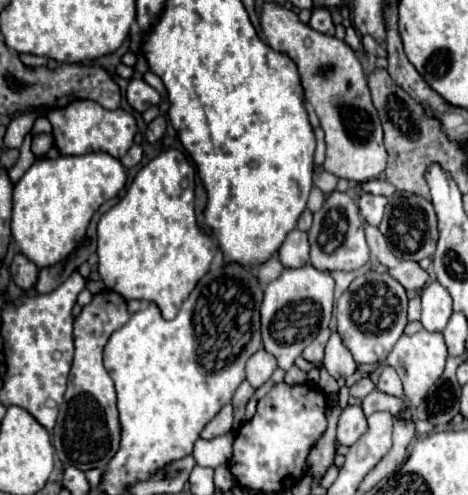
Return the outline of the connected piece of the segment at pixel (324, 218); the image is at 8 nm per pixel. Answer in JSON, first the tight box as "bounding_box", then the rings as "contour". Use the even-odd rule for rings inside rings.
{"bounding_box":[309,191,369,271],"contour":[[[333,191],[323,207],[313,215],[313,225],[309,229],[311,243],[311,265],[319,271],[357,271],[369,261],[369,245],[365,239],[365,223],[359,215],[355,199],[347,193]]]}

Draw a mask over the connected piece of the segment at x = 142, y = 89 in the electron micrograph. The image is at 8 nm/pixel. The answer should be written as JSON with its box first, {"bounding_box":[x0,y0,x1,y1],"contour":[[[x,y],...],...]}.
{"bounding_box":[127,79,159,113],"contour":[[[131,79],[127,87],[127,103],[135,111],[143,113],[149,107],[159,105],[159,93],[151,85],[147,85],[143,79]]]}

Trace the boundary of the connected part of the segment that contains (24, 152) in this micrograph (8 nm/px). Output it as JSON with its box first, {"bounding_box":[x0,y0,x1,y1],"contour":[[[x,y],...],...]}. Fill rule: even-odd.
{"bounding_box":[9,133,35,185],"contour":[[[29,133],[24,138],[23,144],[21,145],[21,157],[19,157],[19,161],[15,163],[15,167],[9,171],[9,179],[11,179],[11,183],[13,185],[17,185],[17,179],[21,179],[21,175],[25,175],[25,171],[33,165],[33,161],[35,161],[35,155],[31,153],[31,143],[32,143],[32,134]]]}

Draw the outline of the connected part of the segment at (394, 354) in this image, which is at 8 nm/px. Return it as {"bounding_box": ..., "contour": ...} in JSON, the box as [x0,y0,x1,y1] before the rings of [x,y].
{"bounding_box":[387,329,447,409],"contour":[[[425,329],[417,331],[415,335],[403,335],[387,357],[387,365],[391,365],[401,377],[405,399],[413,409],[417,407],[417,403],[421,403],[421,399],[425,399],[429,387],[433,387],[433,383],[441,377],[441,371],[445,369],[445,361],[447,361],[447,347],[443,343],[443,335],[429,333]]]}

